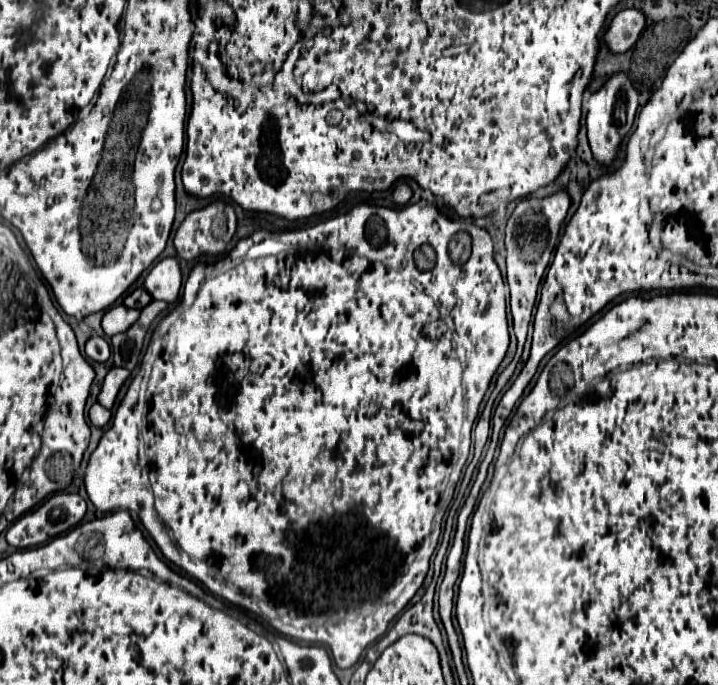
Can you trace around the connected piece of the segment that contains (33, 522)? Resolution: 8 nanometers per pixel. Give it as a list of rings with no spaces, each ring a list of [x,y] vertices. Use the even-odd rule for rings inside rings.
[[[54,494],[50,496],[40,508],[36,508],[34,512],[24,514],[22,518],[18,518],[6,532],[6,540],[10,546],[14,548],[28,548],[28,546],[38,546],[48,542],[50,538],[56,538],[68,530],[72,530],[86,514],[86,502],[78,496],[78,494]]]

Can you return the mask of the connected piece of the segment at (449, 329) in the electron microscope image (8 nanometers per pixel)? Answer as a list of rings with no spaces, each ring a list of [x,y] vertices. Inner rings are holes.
[[[418,202],[418,204],[414,204],[414,206],[406,206],[406,208],[402,208],[402,210],[392,210],[392,208],[382,208],[382,206],[370,206],[370,204],[360,204],[360,206],[356,206],[356,208],[352,208],[352,210],[350,210],[350,212],[348,212],[348,214],[344,214],[344,216],[336,216],[336,218],[332,218],[332,220],[328,220],[328,222],[324,222],[324,224],[318,224],[318,226],[314,226],[314,228],[308,228],[308,230],[300,230],[300,232],[288,232],[288,250],[286,250],[286,252],[280,252],[280,254],[276,254],[276,256],[262,256],[262,258],[254,258],[254,260],[252,260],[252,258],[246,258],[246,256],[242,256],[242,260],[238,260],[238,264],[234,264],[234,266],[232,266],[232,268],[230,268],[230,270],[226,270],[226,266],[224,266],[224,272],[220,272],[220,268],[222,268],[222,264],[220,264],[220,262],[218,262],[218,264],[214,264],[214,266],[206,266],[206,276],[204,276],[204,280],[202,280],[202,284],[200,284],[200,286],[202,286],[202,288],[200,288],[200,290],[198,290],[198,294],[194,294],[194,304],[192,304],[192,306],[190,306],[190,308],[186,308],[186,310],[184,310],[184,312],[180,312],[180,314],[178,314],[178,316],[174,316],[174,320],[172,320],[172,318],[168,318],[168,322],[164,322],[164,320],[162,320],[162,324],[166,324],[166,330],[164,330],[164,334],[154,334],[154,336],[160,336],[160,346],[162,346],[162,352],[160,352],[160,356],[158,356],[158,360],[156,360],[156,364],[154,364],[154,368],[152,368],[152,376],[150,376],[150,382],[148,382],[148,400],[150,400],[150,402],[152,402],[152,408],[150,408],[150,412],[148,412],[148,413],[146,413],[146,414],[148,414],[148,420],[150,420],[150,430],[152,430],[152,432],[156,432],[156,430],[154,430],[154,426],[158,426],[158,422],[164,422],[164,436],[150,436],[150,444],[164,444],[164,446],[148,446],[148,448],[146,448],[146,452],[148,452],[148,480],[150,480],[150,490],[148,490],[148,486],[146,486],[146,480],[144,480],[144,476],[142,476],[142,466],[140,466],[140,458],[139,458],[139,457],[138,457],[138,447],[139,447],[139,444],[140,444],[140,438],[141,438],[141,437],[142,437],[142,439],[143,439],[143,441],[144,441],[144,434],[146,434],[146,432],[148,432],[148,420],[147,420],[147,417],[146,417],[146,419],[145,419],[145,420],[144,420],[144,421],[143,421],[143,419],[141,419],[141,418],[140,418],[140,417],[139,417],[139,415],[137,415],[137,414],[132,414],[132,418],[130,418],[130,416],[128,416],[128,412],[126,412],[126,414],[124,414],[124,416],[120,416],[120,414],[122,414],[122,408],[126,408],[126,410],[130,410],[130,406],[120,406],[120,410],[118,410],[118,412],[116,412],[116,418],[114,418],[114,422],[112,422],[112,426],[110,426],[110,428],[108,428],[108,430],[106,430],[106,434],[104,434],[104,436],[102,436],[102,440],[100,440],[100,444],[98,444],[98,448],[96,448],[96,450],[94,450],[94,452],[92,452],[92,456],[90,456],[90,462],[88,462],[88,466],[86,466],[86,478],[84,478],[84,484],[86,484],[86,492],[88,492],[88,498],[90,498],[90,500],[92,500],[92,504],[94,504],[94,506],[96,506],[96,510],[100,510],[100,512],[110,512],[110,511],[117,511],[117,510],[120,510],[120,509],[121,509],[121,510],[128,510],[128,512],[136,512],[136,514],[138,514],[138,517],[139,517],[139,519],[140,519],[140,520],[142,520],[142,524],[144,524],[144,528],[146,528],[146,530],[148,530],[148,532],[150,532],[150,536],[152,536],[152,538],[154,538],[154,542],[156,542],[156,544],[158,544],[158,548],[160,548],[160,550],[162,550],[162,554],[164,554],[164,556],[166,556],[166,558],[168,558],[168,560],[170,560],[170,562],[174,562],[174,564],[176,564],[176,566],[178,566],[178,568],[182,568],[182,570],[184,570],[184,572],[188,572],[188,574],[190,574],[190,576],[192,576],[192,578],[196,578],[196,580],[200,580],[200,582],[202,582],[202,584],[204,584],[204,586],[206,586],[206,588],[208,588],[208,590],[210,590],[210,592],[214,592],[214,594],[218,594],[218,596],[222,596],[222,598],[226,598],[226,600],[230,600],[230,602],[232,602],[232,604],[236,604],[236,606],[242,606],[242,608],[246,608],[246,610],[252,610],[252,612],[254,612],[254,608],[258,608],[258,606],[254,606],[254,600],[252,600],[252,596],[254,596],[254,598],[266,598],[266,600],[272,600],[272,602],[274,602],[274,604],[276,604],[276,608],[278,608],[278,610],[280,610],[280,614],[284,614],[284,615],[285,615],[285,616],[286,616],[286,617],[288,617],[288,620],[290,620],[290,622],[288,622],[288,623],[287,623],[287,622],[285,622],[285,621],[282,621],[282,620],[281,620],[281,619],[280,619],[280,621],[281,621],[281,622],[280,622],[280,627],[277,627],[277,628],[278,628],[278,631],[279,631],[279,632],[280,632],[280,633],[281,633],[281,634],[284,634],[284,635],[285,635],[285,636],[290,636],[290,638],[296,638],[296,640],[302,640],[302,642],[314,642],[314,644],[324,644],[324,647],[325,647],[325,648],[327,648],[327,649],[330,649],[330,650],[332,650],[332,656],[334,656],[334,662],[336,662],[336,666],[338,666],[338,668],[350,668],[350,666],[354,666],[354,664],[356,664],[356,662],[358,662],[358,660],[360,660],[360,656],[362,656],[362,652],[364,652],[364,650],[366,650],[366,648],[368,648],[368,646],[370,646],[370,644],[372,644],[372,642],[376,642],[376,640],[378,640],[378,638],[380,638],[380,636],[382,636],[382,634],[384,634],[384,632],[386,632],[386,631],[387,631],[387,630],[388,630],[388,628],[389,628],[389,626],[390,626],[390,623],[391,623],[391,622],[392,622],[392,620],[394,620],[394,616],[396,616],[396,614],[398,614],[398,612],[400,612],[400,610],[402,610],[402,608],[404,608],[404,606],[406,606],[406,604],[408,604],[408,602],[410,602],[410,600],[412,600],[412,596],[414,596],[414,594],[416,594],[416,590],[418,590],[418,588],[420,588],[420,586],[422,586],[422,582],[424,582],[424,576],[426,576],[426,572],[428,572],[428,570],[429,570],[429,566],[430,566],[430,560],[431,560],[431,558],[432,558],[432,556],[433,556],[433,554],[434,554],[434,552],[435,552],[435,550],[436,550],[436,547],[437,547],[437,545],[438,545],[438,542],[439,542],[439,537],[440,537],[440,534],[441,534],[441,527],[442,527],[442,521],[443,521],[443,518],[444,518],[444,516],[445,516],[445,514],[446,514],[446,512],[447,512],[447,510],[448,510],[448,508],[449,508],[449,506],[450,506],[450,504],[451,504],[451,502],[452,502],[452,499],[453,499],[453,495],[454,495],[454,491],[455,491],[455,487],[456,487],[456,483],[458,483],[458,482],[459,482],[459,481],[460,481],[460,479],[461,479],[461,476],[462,476],[462,473],[463,473],[463,468],[464,468],[464,466],[465,466],[465,464],[466,464],[466,462],[467,462],[467,459],[468,459],[468,457],[469,457],[469,452],[470,452],[470,448],[471,448],[471,444],[472,444],[472,441],[471,441],[471,432],[472,432],[472,430],[470,430],[470,444],[468,444],[468,446],[464,446],[464,444],[462,444],[462,450],[461,450],[461,454],[460,454],[460,438],[462,438],[462,424],[464,424],[464,420],[472,420],[472,422],[474,422],[474,424],[475,424],[475,421],[476,421],[476,419],[477,419],[477,417],[478,417],[478,414],[479,414],[479,406],[480,406],[480,402],[482,402],[482,398],[484,398],[484,394],[486,394],[486,390],[488,390],[488,384],[490,384],[490,380],[492,380],[492,376],[494,376],[494,372],[496,372],[496,368],[498,368],[498,366],[500,366],[500,362],[502,362],[502,358],[504,358],[504,354],[506,354],[506,350],[508,350],[508,346],[509,346],[509,343],[510,343],[510,336],[509,336],[509,330],[508,330],[508,321],[507,321],[507,314],[506,314],[506,295],[505,295],[505,294],[506,294],[506,287],[505,287],[505,284],[504,284],[504,282],[502,282],[502,276],[500,276],[500,270],[498,270],[498,266],[496,266],[496,262],[494,262],[494,252],[492,252],[492,238],[490,238],[490,234],[488,234],[488,232],[486,232],[486,230],[482,230],[482,228],[478,228],[478,226],[474,226],[474,224],[466,224],[466,222],[458,222],[458,220],[450,220],[450,218],[446,218],[446,216],[442,216],[442,214],[440,214],[440,212],[438,212],[438,208],[436,208],[436,206],[434,206],[434,204],[430,204],[430,202]],[[464,234],[466,234],[466,236],[468,236],[468,242],[470,242],[470,248],[468,248],[468,242],[464,242],[464,240],[462,240],[462,236],[464,236]],[[422,244],[430,244],[430,246],[432,246],[432,248],[434,248],[434,250],[436,250],[436,256],[438,256],[438,260],[436,260],[436,266],[434,266],[434,268],[432,268],[432,270],[428,270],[428,272],[418,272],[418,270],[416,270],[416,266],[414,266],[414,258],[412,258],[412,254],[414,254],[414,250],[416,250],[416,248],[420,248],[420,246],[422,246]],[[460,352],[463,352],[463,353],[464,353],[464,355],[465,355],[465,358],[467,358],[467,361],[466,361],[466,367],[465,367],[465,369],[464,369],[464,364],[462,364],[462,360],[460,360]]]

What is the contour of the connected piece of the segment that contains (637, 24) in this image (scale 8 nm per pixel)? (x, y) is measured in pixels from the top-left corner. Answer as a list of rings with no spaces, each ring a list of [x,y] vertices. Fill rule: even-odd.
[[[636,8],[620,10],[614,16],[614,20],[606,32],[606,44],[614,52],[626,52],[636,44],[636,40],[640,38],[644,28],[646,28],[644,12],[640,12]]]

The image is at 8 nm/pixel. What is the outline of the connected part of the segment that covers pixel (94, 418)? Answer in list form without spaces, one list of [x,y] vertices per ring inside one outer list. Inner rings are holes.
[[[94,404],[92,408],[90,408],[90,412],[88,412],[88,416],[90,416],[90,422],[96,426],[96,428],[104,428],[108,422],[110,422],[110,410],[106,410],[104,406],[100,406],[100,404]]]

